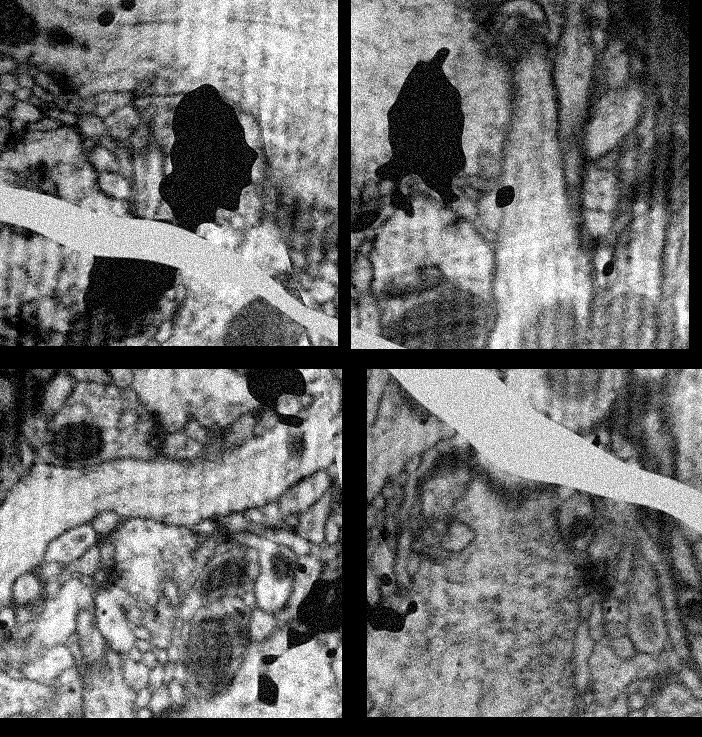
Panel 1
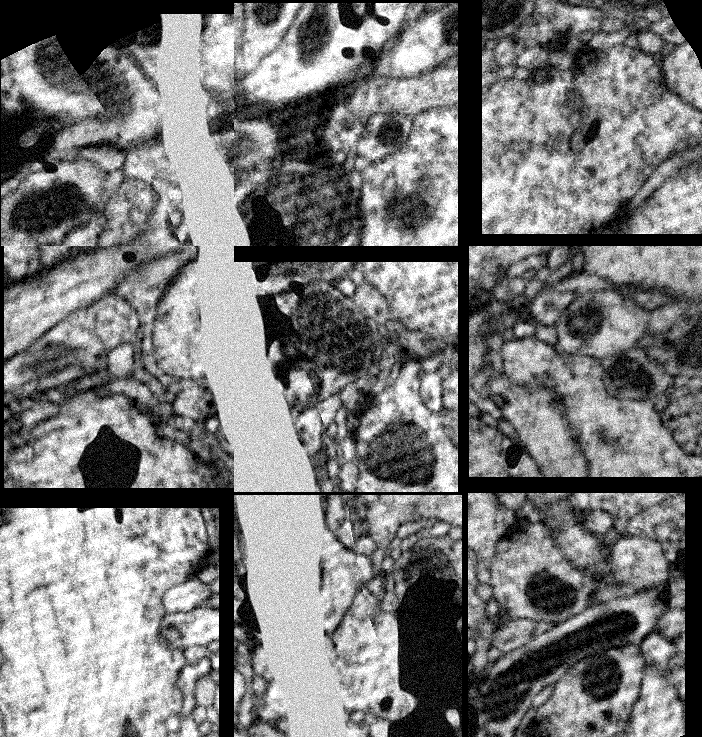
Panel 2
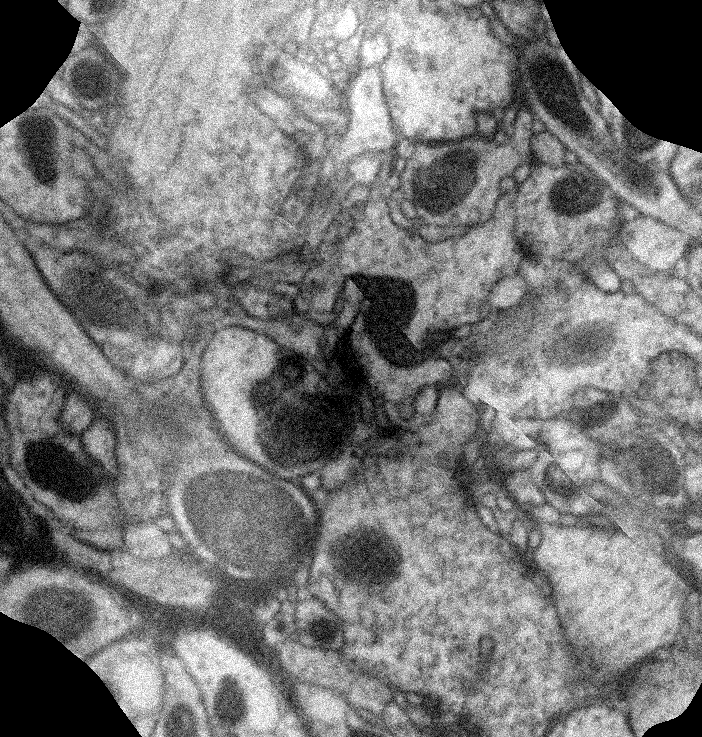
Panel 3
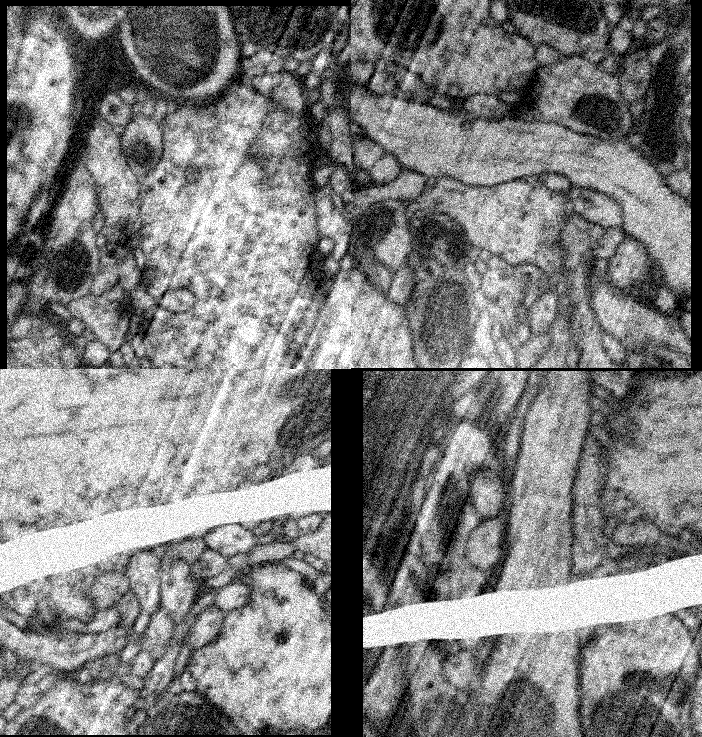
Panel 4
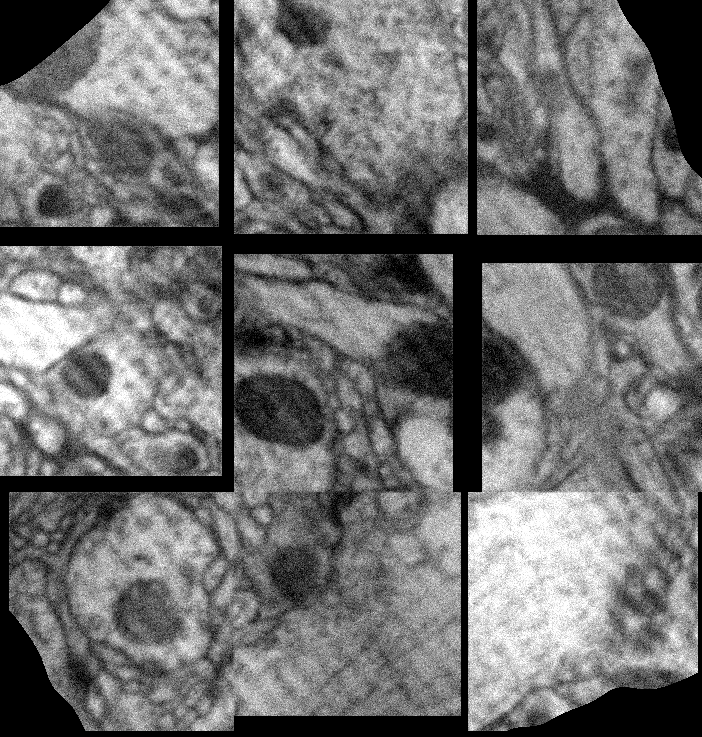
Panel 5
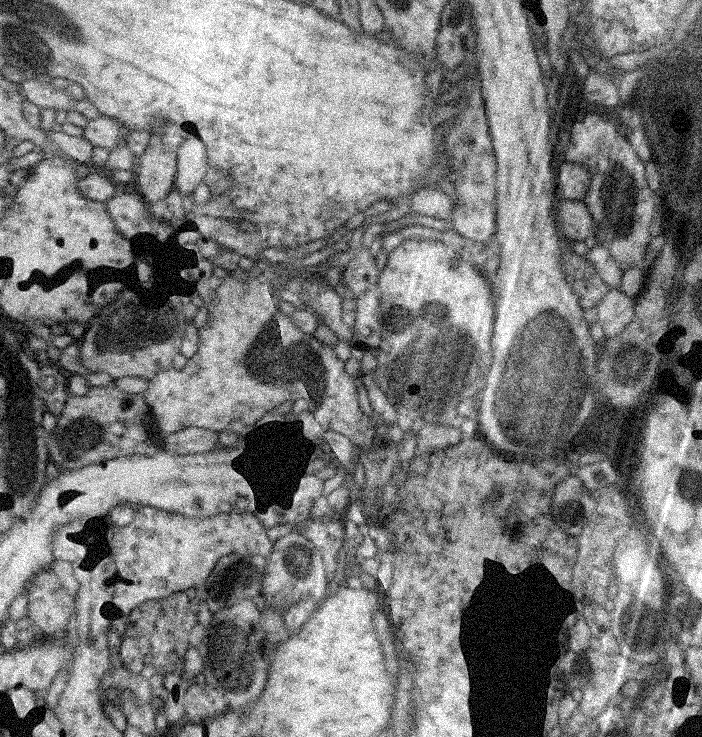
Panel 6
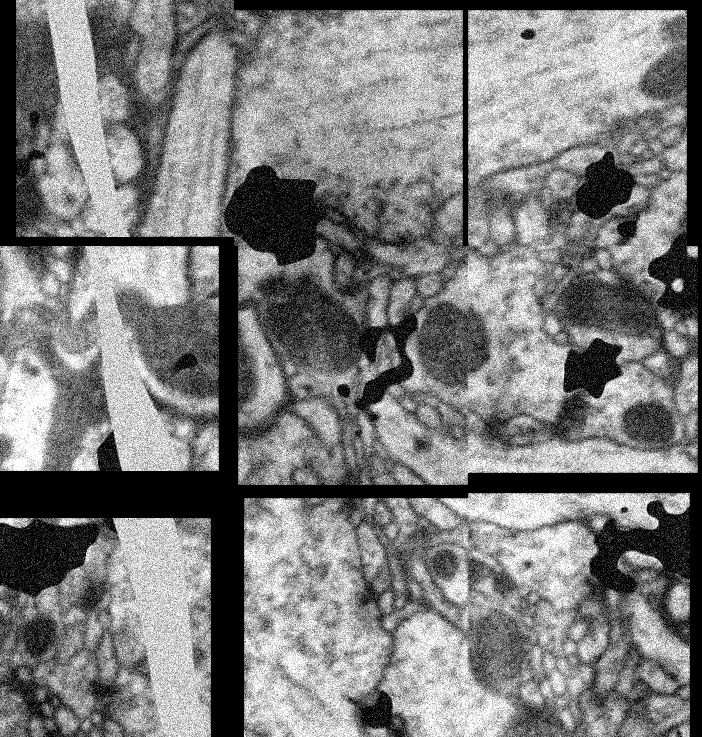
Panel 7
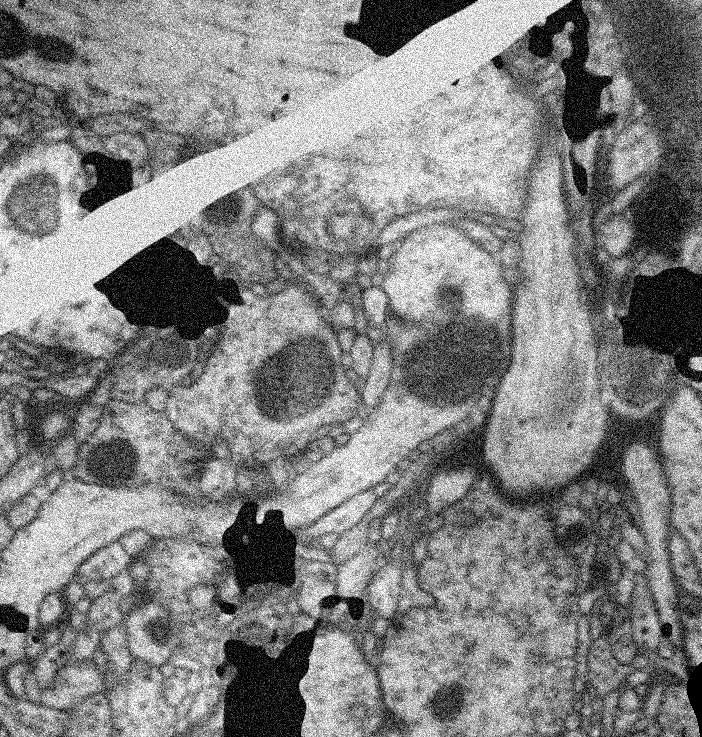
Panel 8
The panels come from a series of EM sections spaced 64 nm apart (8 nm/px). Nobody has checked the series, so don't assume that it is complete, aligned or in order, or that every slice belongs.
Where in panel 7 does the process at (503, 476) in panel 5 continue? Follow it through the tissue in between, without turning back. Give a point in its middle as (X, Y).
(276, 283)

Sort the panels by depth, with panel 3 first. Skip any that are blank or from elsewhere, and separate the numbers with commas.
3, 2, 6, 4, 7, 1, 8, 5

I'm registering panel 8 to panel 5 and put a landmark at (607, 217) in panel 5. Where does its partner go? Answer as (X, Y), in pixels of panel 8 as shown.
(647, 412)

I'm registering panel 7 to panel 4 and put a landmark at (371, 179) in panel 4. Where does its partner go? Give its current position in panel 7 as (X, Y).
(433, 525)

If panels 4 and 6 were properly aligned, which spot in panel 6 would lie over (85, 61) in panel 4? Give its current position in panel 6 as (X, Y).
(630, 433)

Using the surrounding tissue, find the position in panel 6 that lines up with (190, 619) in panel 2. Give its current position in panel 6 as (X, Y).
(168, 150)

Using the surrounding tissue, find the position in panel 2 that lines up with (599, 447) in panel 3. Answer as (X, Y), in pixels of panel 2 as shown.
(648, 343)

